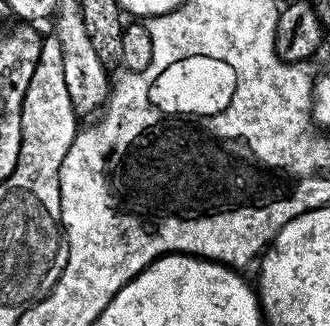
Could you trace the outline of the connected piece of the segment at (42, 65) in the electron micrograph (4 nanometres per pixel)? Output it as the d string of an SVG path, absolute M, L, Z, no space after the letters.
M56 39L45 40L41 45L41 57L37 60L35 74L27 86L21 112L41 112L41 142L45 144L45 186L39 186L39 196L53 216L61 216L60 180L55 180L55 170L60 170L59 162L67 158L73 139L79 131L79 117L73 108L71 94L63 72L63 54Z

